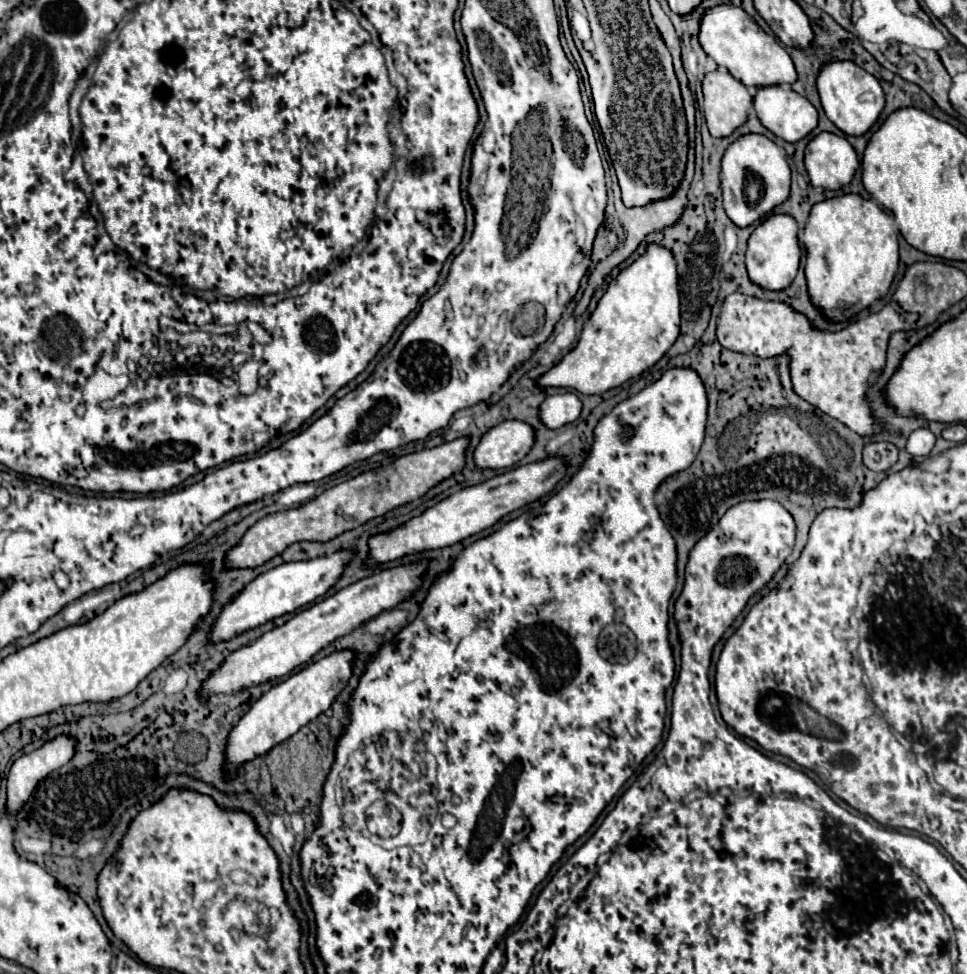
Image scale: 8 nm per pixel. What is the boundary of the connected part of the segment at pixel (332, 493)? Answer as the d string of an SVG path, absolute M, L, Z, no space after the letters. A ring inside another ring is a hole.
M456 438L452 442L444 442L436 448L420 450L414 454L406 454L398 458L388 468L368 470L352 480L346 480L334 488L328 488L318 498L302 504L300 508L282 510L258 520L242 538L238 546L234 546L226 554L226 568L256 568L278 556L286 546L302 540L328 542L342 532L354 530L360 524L384 516L386 512L404 506L412 500L422 498L430 488L460 472L466 466L466 448L470 438Z

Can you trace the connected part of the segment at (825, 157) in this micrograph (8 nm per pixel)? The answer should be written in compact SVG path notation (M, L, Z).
M822 132L810 140L804 152L804 162L810 184L830 192L850 184L860 166L858 156L848 140L830 132Z

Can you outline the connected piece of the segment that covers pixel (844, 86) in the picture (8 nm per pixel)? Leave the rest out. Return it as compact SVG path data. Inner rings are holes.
M854 62L824 64L818 76L818 92L828 120L846 136L866 134L878 122L884 110L882 86L876 82L876 78L872 78L872 74L868 74L864 68L856 66Z

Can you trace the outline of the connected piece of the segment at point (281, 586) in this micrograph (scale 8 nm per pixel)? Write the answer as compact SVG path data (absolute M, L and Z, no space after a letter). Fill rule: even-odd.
M338 550L330 556L304 560L304 562L286 562L278 568L272 568L264 574L260 574L256 580L252 580L228 606L224 606L222 614L214 622L214 628L210 630L212 642L230 640L250 628L258 628L266 624L268 620L274 620L284 614L292 614L298 608L312 604L316 598L324 596L342 576L344 566L354 558L352 550Z

